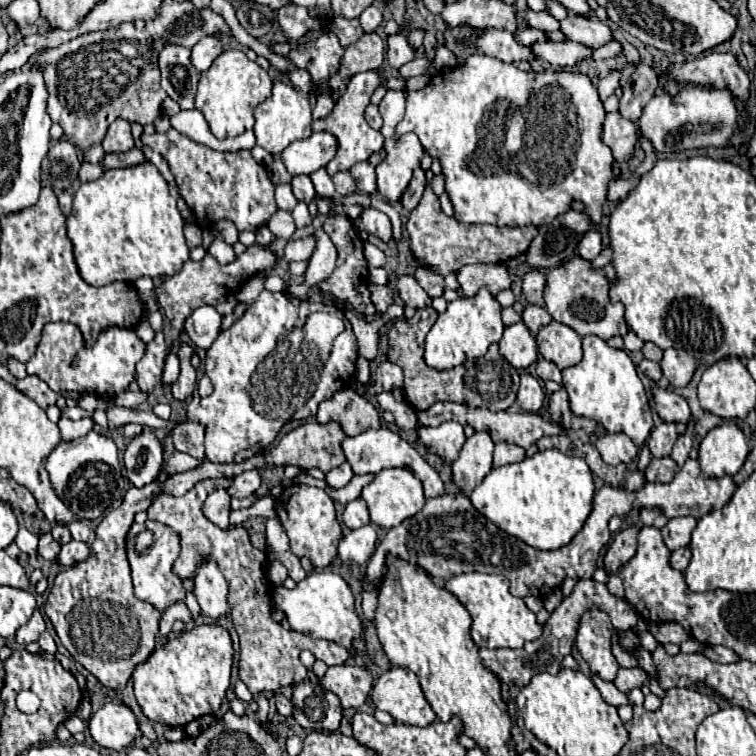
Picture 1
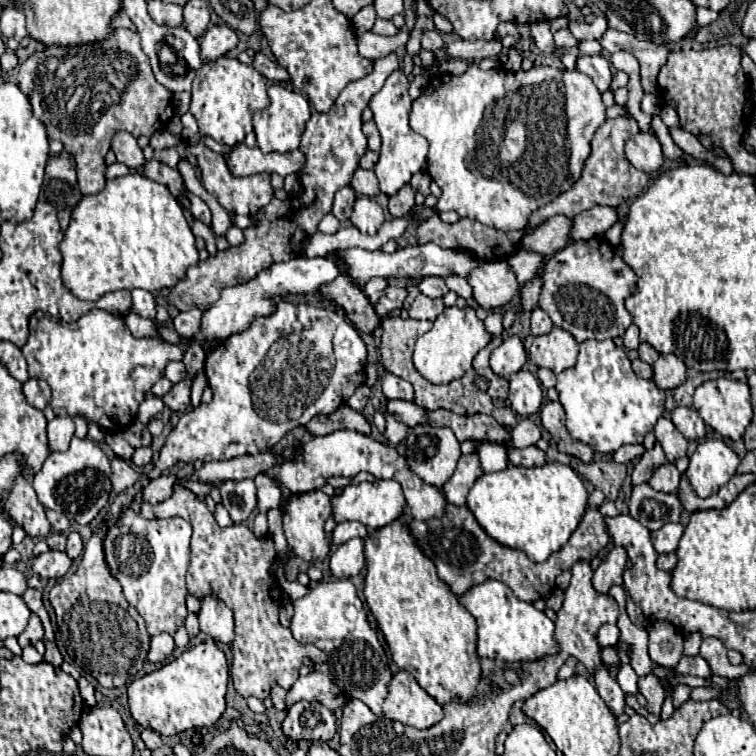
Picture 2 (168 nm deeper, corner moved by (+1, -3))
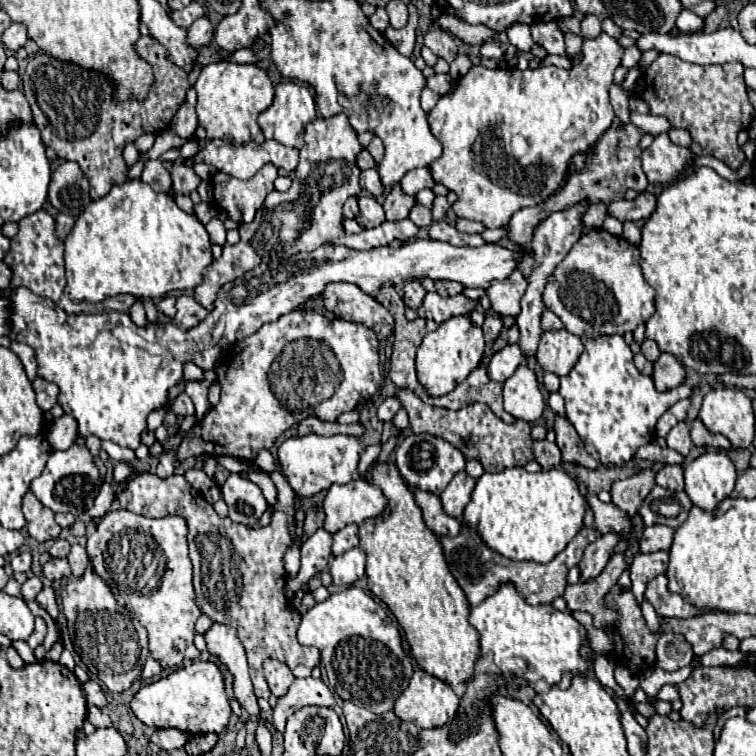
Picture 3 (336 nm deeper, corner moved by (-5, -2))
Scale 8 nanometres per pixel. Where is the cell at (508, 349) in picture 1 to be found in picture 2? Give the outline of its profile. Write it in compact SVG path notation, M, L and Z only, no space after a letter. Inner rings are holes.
M507 336L499 348L491 354L491 368L495 374L511 378L527 364L527 352L519 336Z

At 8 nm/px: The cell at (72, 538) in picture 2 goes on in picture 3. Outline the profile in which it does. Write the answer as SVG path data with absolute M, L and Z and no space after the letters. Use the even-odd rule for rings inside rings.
M77 543L71 545L71 553L69 553L67 561L69 561L69 565L71 565L73 577L75 577L75 579L81 579L85 567L89 565L89 559L87 559L87 551L85 551L85 547L81 547L81 545L77 545Z

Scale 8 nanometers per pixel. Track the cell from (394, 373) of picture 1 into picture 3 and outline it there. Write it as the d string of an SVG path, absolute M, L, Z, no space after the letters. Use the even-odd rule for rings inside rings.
M399 389L397 399L407 409L409 427L413 433L417 435L429 433L449 441L453 447L457 447L463 453L465 459L479 461L483 469L489 473L497 473L507 467L521 467L535 459L531 425L527 421L517 419L513 423L503 423L485 403L471 403L457 411L451 411L445 407L433 407L423 403L413 391L407 391L407 389Z

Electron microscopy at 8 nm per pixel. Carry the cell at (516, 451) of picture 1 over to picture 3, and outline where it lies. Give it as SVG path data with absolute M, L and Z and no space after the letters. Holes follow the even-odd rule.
M543 439L543 441L535 441L533 443L533 451L535 451L535 461L543 467L543 469L551 469L557 467L561 463L561 451L555 443Z

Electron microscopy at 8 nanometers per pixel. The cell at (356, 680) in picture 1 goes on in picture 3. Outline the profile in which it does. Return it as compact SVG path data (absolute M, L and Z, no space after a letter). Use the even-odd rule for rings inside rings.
M295 679L289 691L277 699L277 705L273 709L273 725L279 733L285 729L285 719L301 709L303 705L333 705L333 693L321 679Z

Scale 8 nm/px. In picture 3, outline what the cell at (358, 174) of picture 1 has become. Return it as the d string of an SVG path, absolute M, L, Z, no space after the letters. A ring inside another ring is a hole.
M377 169L361 171L361 187L365 191L369 191L373 197L379 197L383 193L383 185L381 185L381 179L379 179Z

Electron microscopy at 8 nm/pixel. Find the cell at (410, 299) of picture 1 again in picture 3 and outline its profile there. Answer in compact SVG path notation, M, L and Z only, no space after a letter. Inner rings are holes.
M427 293L417 315L423 319L433 319L435 323L443 323L457 315L469 315L475 309L475 305L477 305L477 301L467 299L465 295L441 297L437 293Z

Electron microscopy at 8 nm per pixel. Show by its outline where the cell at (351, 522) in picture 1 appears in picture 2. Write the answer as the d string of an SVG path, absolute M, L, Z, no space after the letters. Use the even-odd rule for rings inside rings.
M339 522L333 530L333 542L335 544L343 544L351 538L365 538L367 536L367 526L361 524L361 522Z

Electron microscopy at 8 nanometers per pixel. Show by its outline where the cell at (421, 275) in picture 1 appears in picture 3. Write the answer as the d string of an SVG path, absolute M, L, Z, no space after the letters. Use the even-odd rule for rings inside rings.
M435 281L435 289L441 297L453 297L463 293L463 285L461 283L451 283L451 281Z

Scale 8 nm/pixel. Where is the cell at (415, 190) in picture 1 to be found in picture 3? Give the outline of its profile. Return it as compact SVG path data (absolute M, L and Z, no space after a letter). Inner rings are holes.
M395 185L389 191L389 195L385 197L385 203L383 203L387 221L401 221L401 219L405 219L413 205L415 205L415 199L411 199L409 195L403 195L401 187Z

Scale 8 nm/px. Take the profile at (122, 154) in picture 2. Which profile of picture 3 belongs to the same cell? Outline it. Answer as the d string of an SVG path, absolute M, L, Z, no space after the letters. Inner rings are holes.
M147 161L141 181L149 183L155 191L163 191L163 193L171 191L171 173L161 161Z

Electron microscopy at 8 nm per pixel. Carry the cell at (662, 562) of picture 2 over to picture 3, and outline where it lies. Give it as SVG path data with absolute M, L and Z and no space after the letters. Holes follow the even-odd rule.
M655 551L655 553L639 553L635 555L629 571L631 571L631 591L635 595L635 599L641 603L643 601L643 593L645 593L645 587L647 583L665 573L667 571L667 551Z

